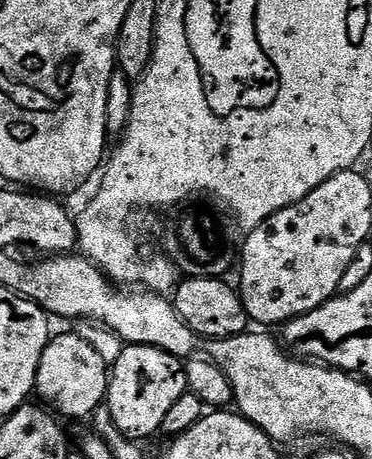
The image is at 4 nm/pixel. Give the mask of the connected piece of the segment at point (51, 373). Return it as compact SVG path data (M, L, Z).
M71 331L60 337L59 334L52 336L51 342L45 347L41 363L37 367L35 393L38 400L60 418L90 418L107 400L108 380L108 361L101 359L101 355L97 355L97 351L93 351L93 347L89 347L89 343L85 343L78 332Z

